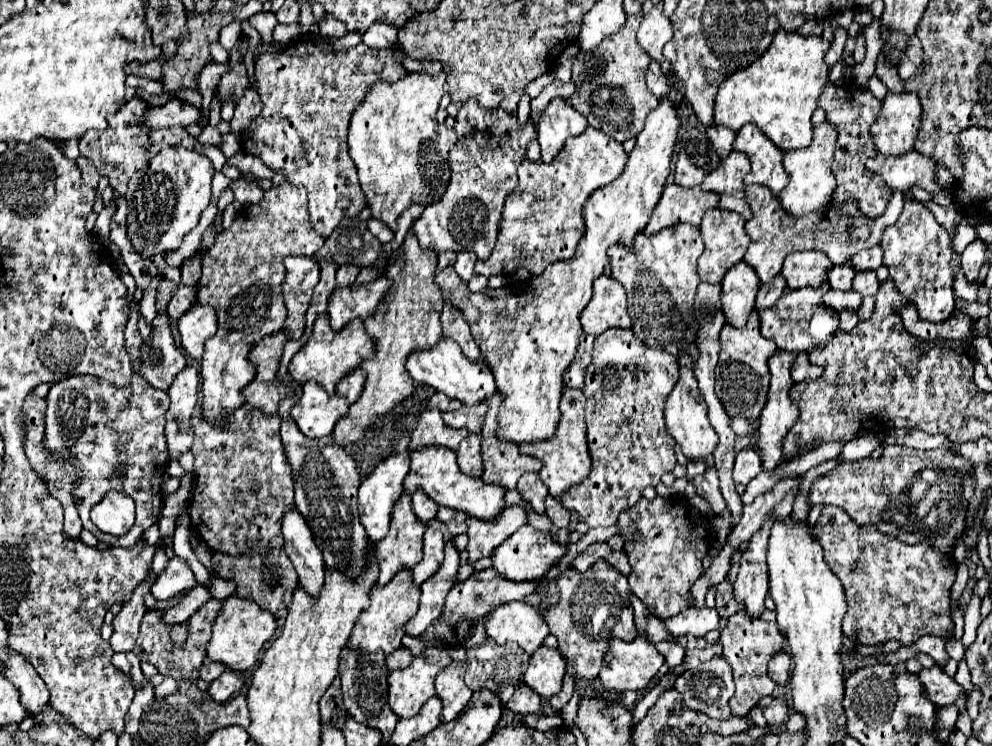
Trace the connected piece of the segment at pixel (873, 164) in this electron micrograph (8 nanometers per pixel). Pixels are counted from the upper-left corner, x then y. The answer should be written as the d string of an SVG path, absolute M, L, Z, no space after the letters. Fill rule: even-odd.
M910 151L900 157L876 155L866 161L866 167L880 175L894 191L908 193L912 187L922 187L928 193L940 193L942 187L936 177L936 163L918 151Z

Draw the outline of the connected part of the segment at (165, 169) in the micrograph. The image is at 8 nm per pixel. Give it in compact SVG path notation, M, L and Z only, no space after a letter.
M164 147L150 163L148 177L132 177L128 199L128 239L144 257L164 251L176 251L186 233L190 233L202 211L210 203L210 181L214 175L212 161L198 149Z

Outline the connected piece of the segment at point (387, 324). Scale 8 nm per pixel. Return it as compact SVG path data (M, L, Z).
M408 233L402 245L400 259L386 267L386 277L392 279L392 287L388 289L384 301L380 303L374 317L364 321L366 333L374 339L376 351L372 359L364 359L360 367L368 373L366 385L356 403L350 405L350 411L340 423L334 427L336 445L356 445L364 439L370 425L374 425L386 411L392 411L400 401L404 401L414 391L414 381L406 371L406 359L410 353L420 349L432 349L442 339L440 311L442 311L442 295L434 283L436 277L436 253L422 249L418 239Z

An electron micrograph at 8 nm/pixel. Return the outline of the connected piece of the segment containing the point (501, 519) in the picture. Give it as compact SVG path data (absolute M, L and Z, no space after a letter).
M512 505L504 509L494 521L468 519L468 563L474 563L482 557L490 557L492 551L508 539L514 531L518 531L526 523L526 511L520 505Z

